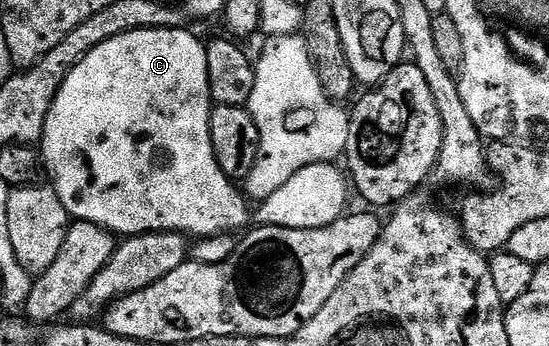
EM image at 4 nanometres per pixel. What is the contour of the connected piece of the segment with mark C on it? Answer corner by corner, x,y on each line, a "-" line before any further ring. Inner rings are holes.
174,25
150,27
149,29
126,31
97,45
97,49
90,51
65,77
65,81
49,109
49,117
45,121
41,140
41,159
45,164
46,174
47,171
51,174
50,182
61,197
67,214
75,221
96,223
98,227
104,227
106,231
119,237
149,235
152,231
178,231
187,237
192,237
191,235
223,235
226,231
240,230
239,232
242,232
248,226
248,224
246,225
248,200
240,188
240,192
235,188
238,186
233,182
231,176
219,167
211,140
212,106
207,49
204,40
199,40
193,32
182,31
181,28
174,27

